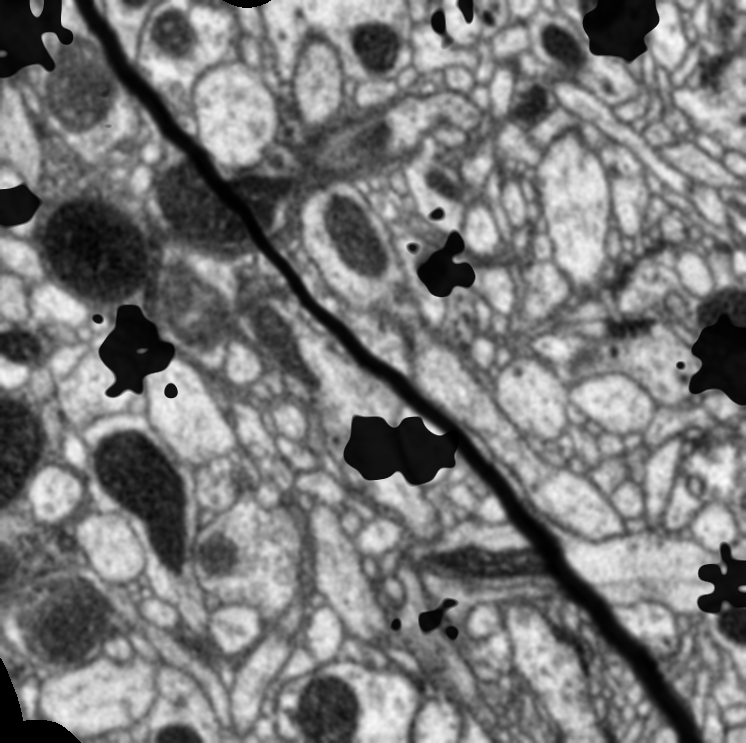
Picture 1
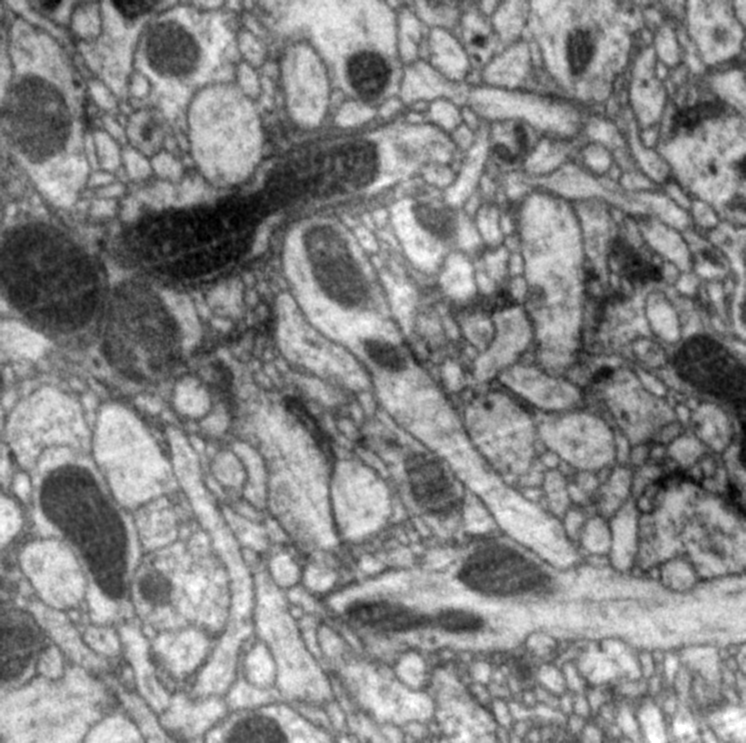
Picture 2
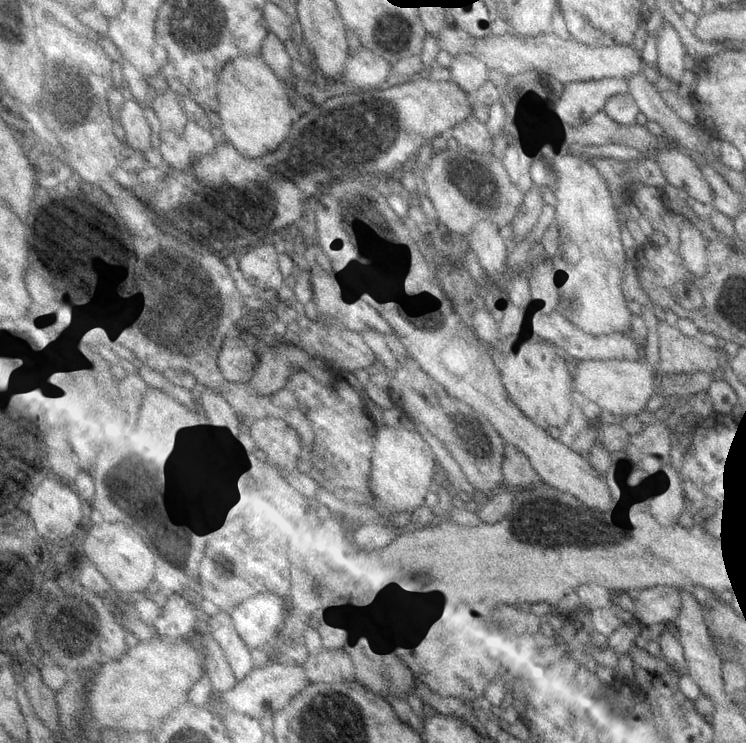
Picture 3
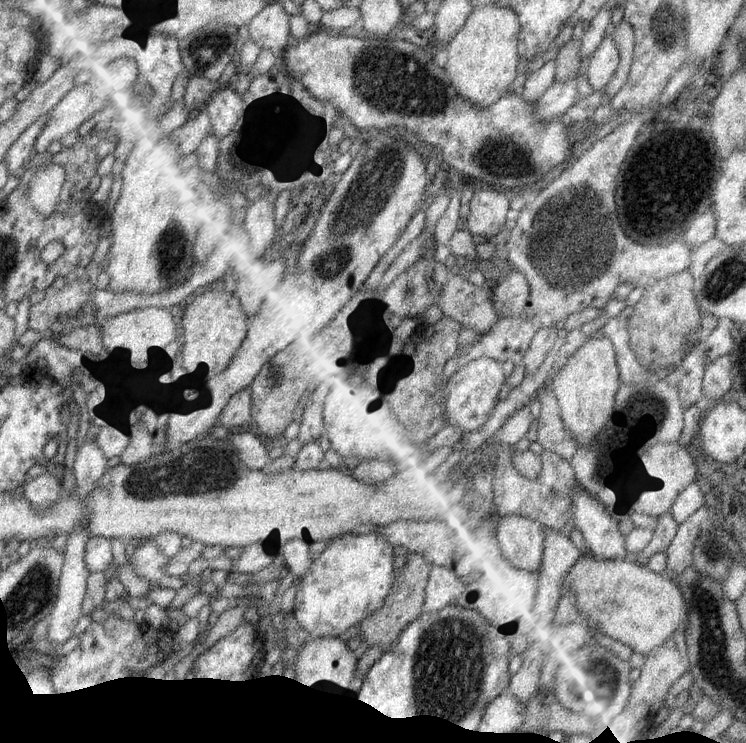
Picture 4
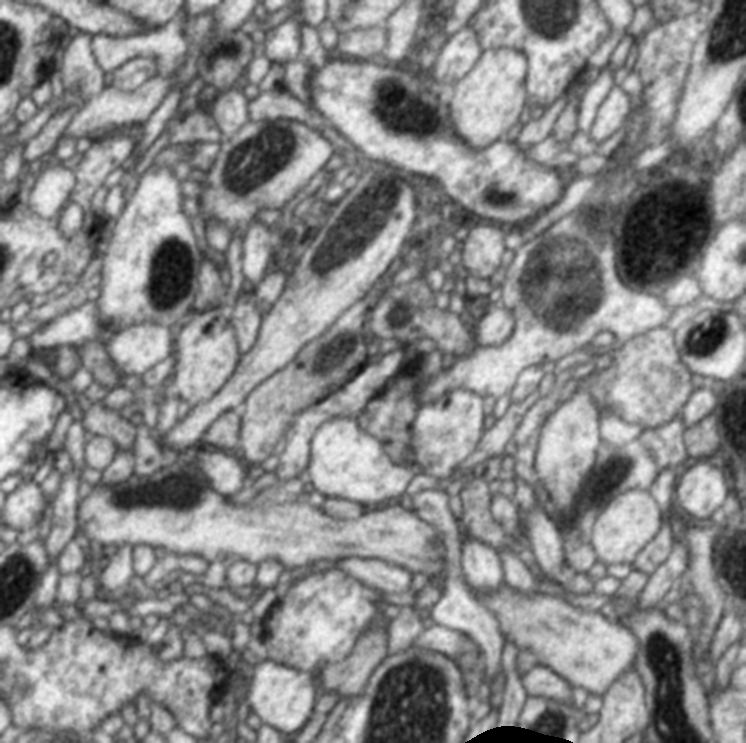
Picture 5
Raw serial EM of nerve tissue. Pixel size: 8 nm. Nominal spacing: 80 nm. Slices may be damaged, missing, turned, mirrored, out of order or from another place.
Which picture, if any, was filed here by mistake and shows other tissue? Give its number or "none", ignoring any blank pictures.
none

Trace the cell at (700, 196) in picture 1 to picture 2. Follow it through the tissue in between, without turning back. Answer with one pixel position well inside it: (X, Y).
(665, 242)

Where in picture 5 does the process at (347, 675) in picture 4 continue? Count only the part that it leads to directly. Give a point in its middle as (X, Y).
(284, 698)

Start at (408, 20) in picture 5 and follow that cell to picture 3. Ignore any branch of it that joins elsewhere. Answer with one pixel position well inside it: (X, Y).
(366, 70)

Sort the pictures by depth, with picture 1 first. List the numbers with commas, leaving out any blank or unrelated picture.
1, 2, 3, 4, 5

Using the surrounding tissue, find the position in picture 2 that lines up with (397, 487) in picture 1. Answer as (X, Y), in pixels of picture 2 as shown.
(328, 535)

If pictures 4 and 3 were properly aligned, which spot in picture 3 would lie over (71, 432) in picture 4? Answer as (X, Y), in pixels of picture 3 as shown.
(685, 478)

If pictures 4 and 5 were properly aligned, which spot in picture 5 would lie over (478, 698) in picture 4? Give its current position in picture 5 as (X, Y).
(439, 741)

